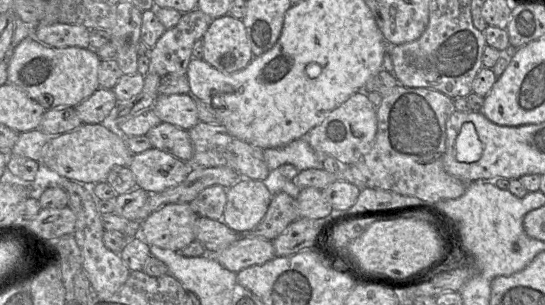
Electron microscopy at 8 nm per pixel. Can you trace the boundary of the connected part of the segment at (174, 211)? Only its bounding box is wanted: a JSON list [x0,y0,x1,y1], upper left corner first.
[139,203,197,251]

